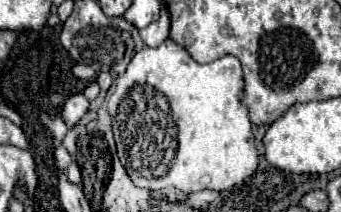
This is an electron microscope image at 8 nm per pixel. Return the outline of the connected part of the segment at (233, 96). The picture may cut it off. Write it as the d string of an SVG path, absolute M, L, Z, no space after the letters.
M166 39L160 47L142 47L132 57L126 73L118 77L116 89L108 99L118 157L134 185L150 191L174 187L184 193L196 193L202 189L232 189L248 179L258 167L258 151L242 93L242 65L234 55L200 65L174 39Z

